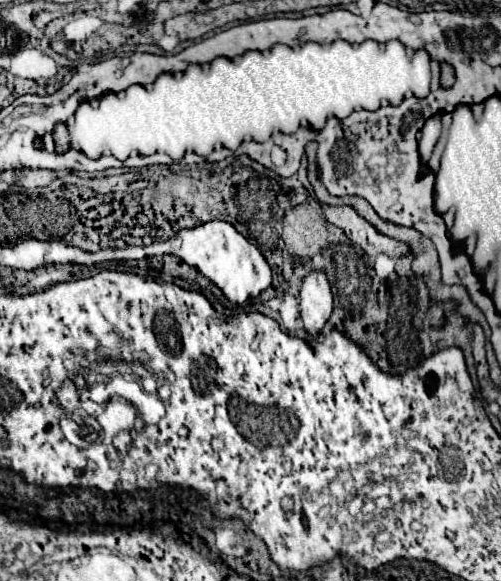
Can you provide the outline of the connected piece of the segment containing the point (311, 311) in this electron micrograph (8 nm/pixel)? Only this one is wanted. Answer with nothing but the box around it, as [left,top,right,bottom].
[299,271,333,335]

